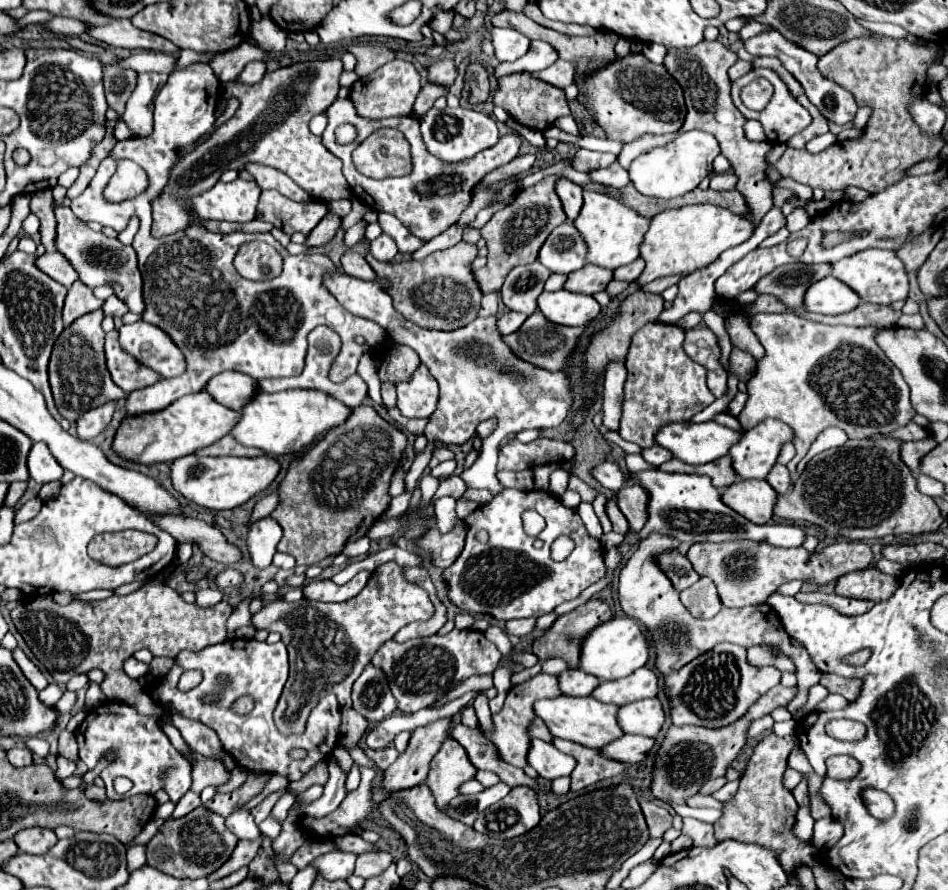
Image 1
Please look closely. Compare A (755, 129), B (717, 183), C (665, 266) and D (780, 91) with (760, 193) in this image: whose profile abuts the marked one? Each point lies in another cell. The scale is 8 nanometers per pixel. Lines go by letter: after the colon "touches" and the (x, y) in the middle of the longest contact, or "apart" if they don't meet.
A: touches (747, 136)
B: touches (736, 178)
C: touches (751, 220)
D: touches (734, 103)

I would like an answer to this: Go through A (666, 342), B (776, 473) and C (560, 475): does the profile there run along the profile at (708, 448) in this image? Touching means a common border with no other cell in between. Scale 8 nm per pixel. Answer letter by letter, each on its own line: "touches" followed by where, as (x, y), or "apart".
A: touches (666, 425)
B: apart
C: apart

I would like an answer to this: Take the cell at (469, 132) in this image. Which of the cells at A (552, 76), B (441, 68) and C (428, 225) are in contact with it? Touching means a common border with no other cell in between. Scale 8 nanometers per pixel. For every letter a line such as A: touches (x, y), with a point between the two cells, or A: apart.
A: apart
B: apart
C: touches (442, 159)

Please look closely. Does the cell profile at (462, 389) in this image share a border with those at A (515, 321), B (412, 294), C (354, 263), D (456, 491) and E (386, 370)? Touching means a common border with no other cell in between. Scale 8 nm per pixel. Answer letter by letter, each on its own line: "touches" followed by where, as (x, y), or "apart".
A: touches (498, 327)
B: touches (422, 327)
C: touches (359, 277)
D: touches (464, 481)
E: touches (411, 349)

